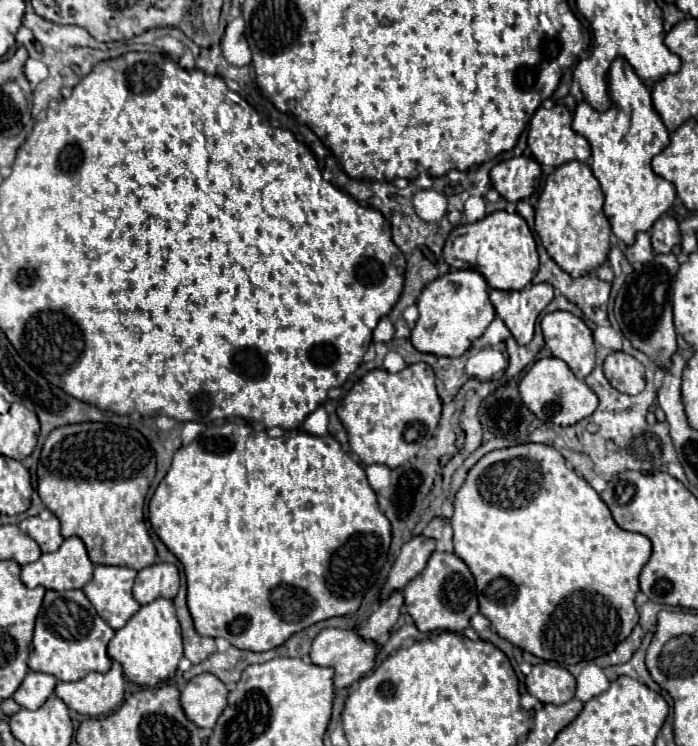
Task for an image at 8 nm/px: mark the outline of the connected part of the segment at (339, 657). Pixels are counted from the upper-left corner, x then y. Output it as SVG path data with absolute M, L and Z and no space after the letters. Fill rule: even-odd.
M324 628L312 642L310 662L316 666L334 668L334 688L348 688L350 684L354 684L374 668L376 652L378 652L378 644L362 640L354 630Z

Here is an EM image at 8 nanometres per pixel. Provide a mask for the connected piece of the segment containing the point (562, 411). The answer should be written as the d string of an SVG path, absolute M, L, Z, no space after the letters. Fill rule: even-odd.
M560 358L536 360L536 364L520 380L520 398L538 420L554 426L572 426L588 418L598 406L596 394L586 386L586 382L578 380L568 368L568 364Z

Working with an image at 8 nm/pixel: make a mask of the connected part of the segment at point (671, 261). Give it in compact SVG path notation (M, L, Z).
M674 254L654 256L652 262L638 266L626 278L626 284L620 288L614 306L614 316L622 334L632 342L634 348L650 356L652 362L660 368L668 368L672 354L678 350L676 330L672 324L672 286L678 266L680 264Z

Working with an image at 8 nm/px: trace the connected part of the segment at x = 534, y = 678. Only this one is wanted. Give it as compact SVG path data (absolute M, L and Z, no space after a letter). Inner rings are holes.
M542 662L526 676L526 690L544 704L564 704L574 698L576 680L566 668Z

